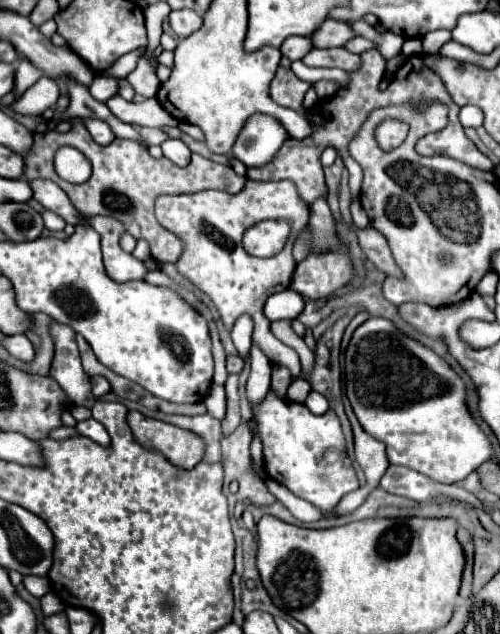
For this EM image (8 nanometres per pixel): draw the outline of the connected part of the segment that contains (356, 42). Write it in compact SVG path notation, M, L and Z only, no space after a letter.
M353 38L351 44L347 44L345 48L349 52L363 52L363 50L371 50L371 48L377 48L377 46L371 40L367 40L367 38Z

